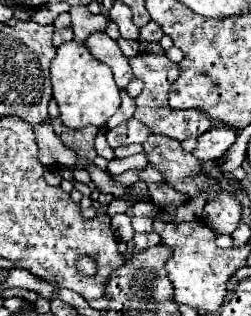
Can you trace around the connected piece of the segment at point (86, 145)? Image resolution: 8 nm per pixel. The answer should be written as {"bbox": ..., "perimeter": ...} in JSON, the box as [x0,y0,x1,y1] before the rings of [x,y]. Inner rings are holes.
{"bbox":[49,100,99,162],"perimeter":[[[51,100],[49,102],[49,118],[51,118],[51,124],[55,128],[55,134],[59,134],[59,138],[63,140],[63,144],[71,150],[77,152],[77,156],[83,160],[83,162],[93,162],[93,158],[97,156],[95,148],[93,148],[93,140],[99,132],[97,126],[87,126],[83,130],[71,130],[71,128],[65,128],[61,118],[59,118],[59,108],[57,108],[57,102]]]}

